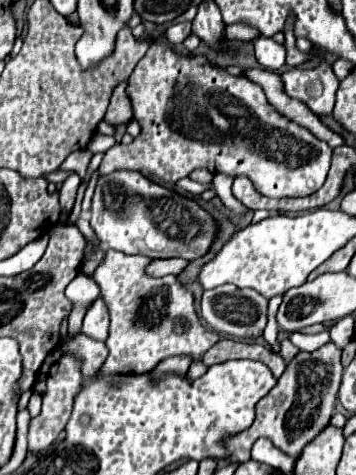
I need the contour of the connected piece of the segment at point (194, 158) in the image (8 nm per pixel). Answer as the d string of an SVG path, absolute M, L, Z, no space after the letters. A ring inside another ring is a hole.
M152 44L146 56L136 64L128 78L128 98L132 102L134 118L140 124L140 134L128 146L112 146L100 164L100 174L112 170L138 170L162 182L176 182L192 170L204 168L230 168L230 176L248 176L256 190L270 198L308 196L316 192L330 170L332 148L314 138L306 128L278 114L266 100L262 88L244 76L230 76L218 66L212 66L202 56L184 56L164 44Z

